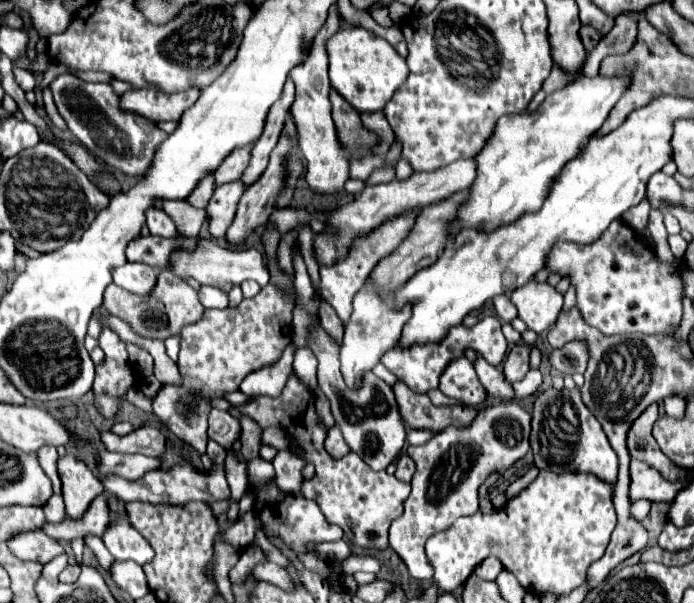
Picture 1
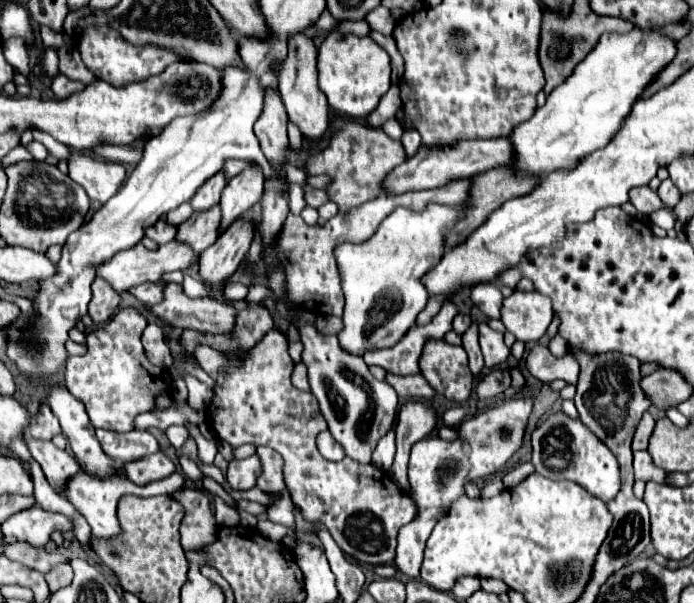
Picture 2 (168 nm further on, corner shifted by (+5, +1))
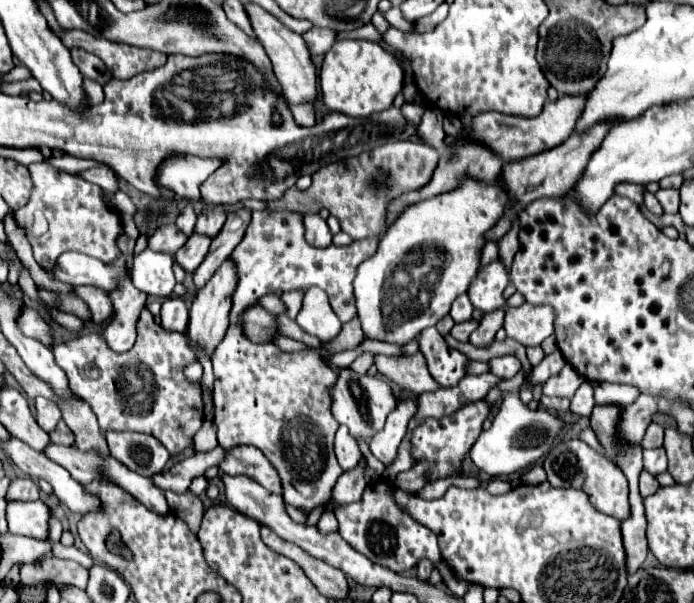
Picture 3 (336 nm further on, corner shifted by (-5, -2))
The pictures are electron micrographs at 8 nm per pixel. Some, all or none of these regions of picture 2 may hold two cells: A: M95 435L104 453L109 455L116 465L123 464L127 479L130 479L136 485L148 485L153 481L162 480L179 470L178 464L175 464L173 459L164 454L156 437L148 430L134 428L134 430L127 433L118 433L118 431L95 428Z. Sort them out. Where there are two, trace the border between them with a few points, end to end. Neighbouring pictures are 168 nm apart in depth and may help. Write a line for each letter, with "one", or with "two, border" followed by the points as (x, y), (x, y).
A: two, border (160, 450), (141, 457), (123, 464)

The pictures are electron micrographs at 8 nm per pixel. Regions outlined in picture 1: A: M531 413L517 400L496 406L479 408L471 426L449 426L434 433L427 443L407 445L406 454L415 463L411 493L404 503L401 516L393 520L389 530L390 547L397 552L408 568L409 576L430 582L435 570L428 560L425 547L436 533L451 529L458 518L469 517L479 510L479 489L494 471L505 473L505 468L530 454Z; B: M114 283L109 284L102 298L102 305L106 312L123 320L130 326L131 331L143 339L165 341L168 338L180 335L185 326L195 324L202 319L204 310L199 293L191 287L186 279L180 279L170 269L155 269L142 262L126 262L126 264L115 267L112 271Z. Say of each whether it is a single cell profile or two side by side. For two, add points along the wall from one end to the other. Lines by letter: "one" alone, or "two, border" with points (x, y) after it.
A: one
B: two, border (161, 270), (157, 274), (151, 291), (145, 295), (138, 295), (113, 283)

